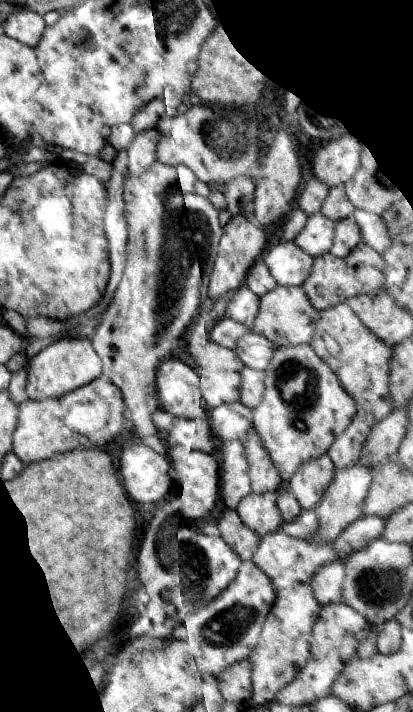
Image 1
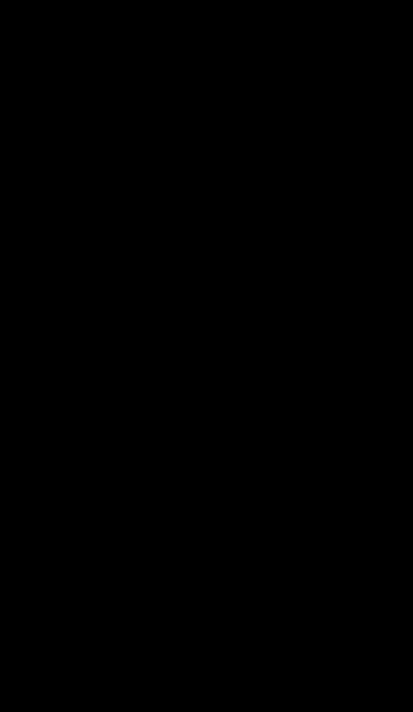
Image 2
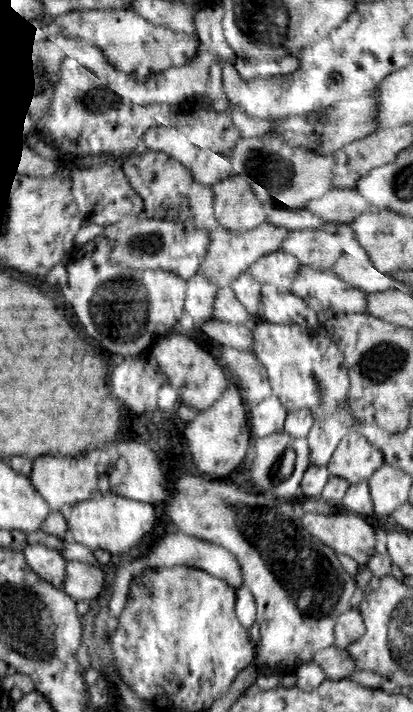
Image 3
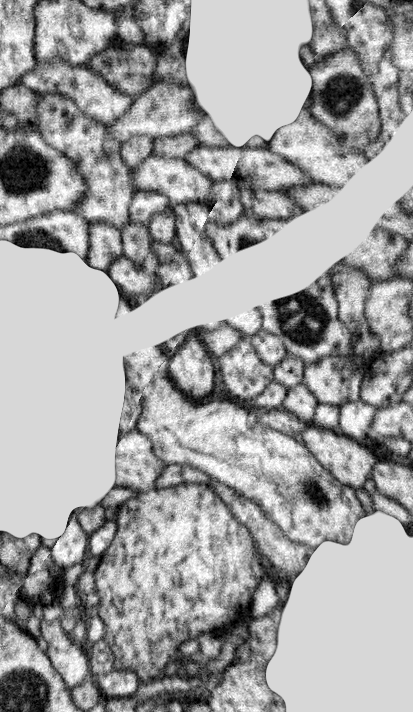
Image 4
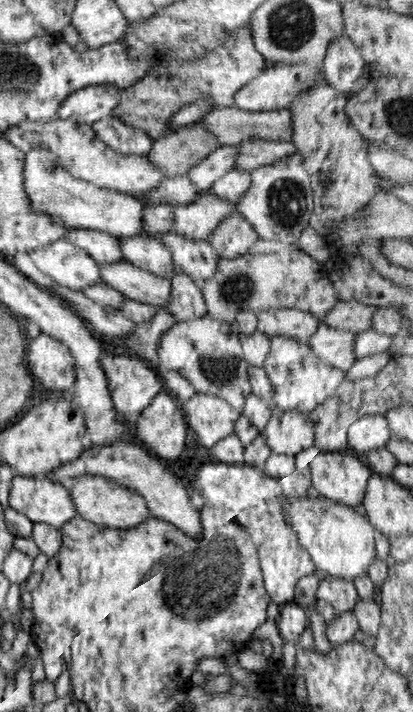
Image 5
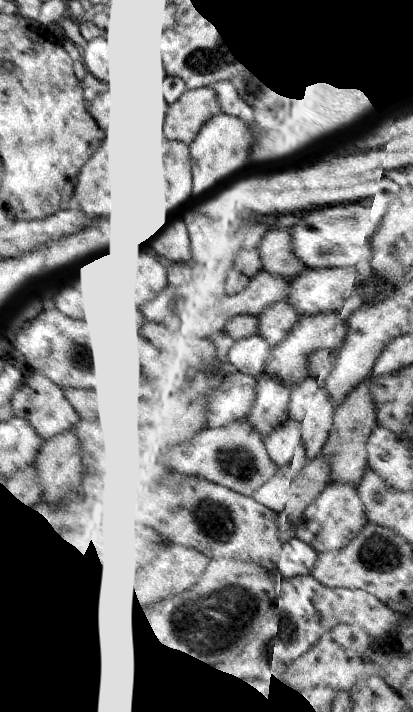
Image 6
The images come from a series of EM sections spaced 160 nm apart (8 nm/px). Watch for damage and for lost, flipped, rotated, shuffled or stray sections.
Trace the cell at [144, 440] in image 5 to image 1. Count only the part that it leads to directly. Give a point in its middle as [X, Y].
[182, 391]

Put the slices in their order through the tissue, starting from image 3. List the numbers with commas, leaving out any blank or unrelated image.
3, 1, 4, 6, 5

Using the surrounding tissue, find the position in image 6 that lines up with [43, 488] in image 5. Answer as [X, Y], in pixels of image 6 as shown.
[186, 137]

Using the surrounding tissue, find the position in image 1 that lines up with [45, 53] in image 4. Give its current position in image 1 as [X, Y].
[312, 701]

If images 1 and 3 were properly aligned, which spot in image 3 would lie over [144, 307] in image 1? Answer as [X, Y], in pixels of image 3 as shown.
[236, 535]

